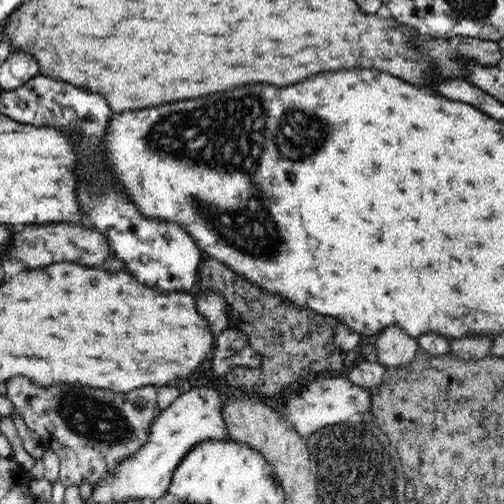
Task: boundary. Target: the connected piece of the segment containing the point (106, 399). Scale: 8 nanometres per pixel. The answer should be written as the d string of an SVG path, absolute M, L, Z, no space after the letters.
M14 378L8 384L6 396L26 426L40 436L44 450L53 450L60 459L59 480L65 487L79 487L86 482L94 488L106 474L114 472L122 460L134 456L148 442L150 426L162 412L154 386L120 394L80 384L72 384L72 388L70 384L42 388L26 378Z

